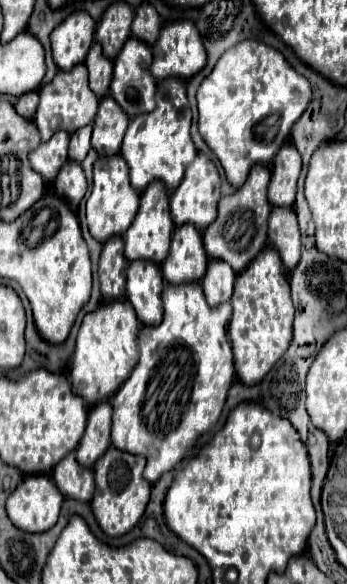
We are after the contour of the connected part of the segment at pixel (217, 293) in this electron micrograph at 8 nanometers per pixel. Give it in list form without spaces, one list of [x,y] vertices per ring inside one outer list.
[[[210,260],[206,276],[202,278],[202,288],[204,288],[206,300],[210,302],[210,306],[218,306],[218,304],[230,300],[230,294],[234,288],[234,278],[236,278],[236,274],[228,262]]]

